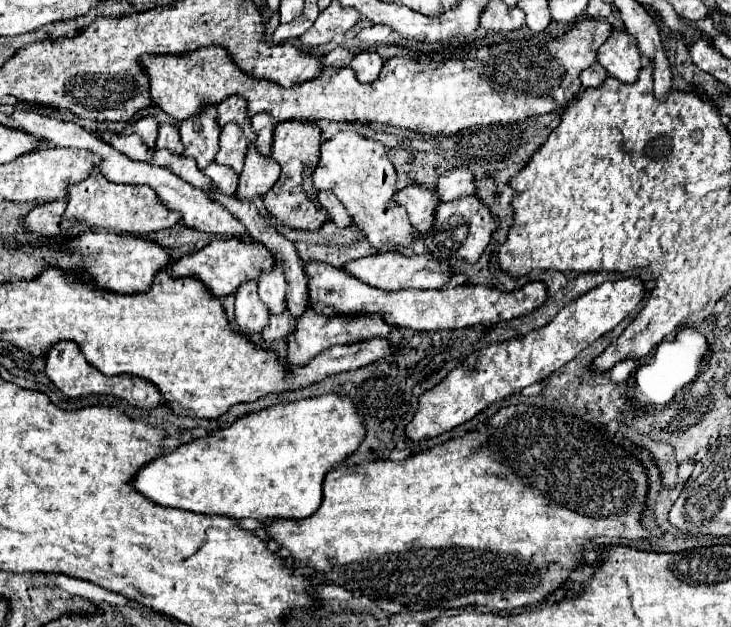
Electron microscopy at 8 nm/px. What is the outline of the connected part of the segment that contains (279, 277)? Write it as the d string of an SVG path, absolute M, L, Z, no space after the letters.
M281 265L275 267L273 273L261 277L259 295L271 315L281 315L285 311L285 289L287 289L287 285L285 285Z

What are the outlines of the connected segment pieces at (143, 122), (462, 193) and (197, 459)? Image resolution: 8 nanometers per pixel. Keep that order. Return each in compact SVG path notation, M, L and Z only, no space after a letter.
M145 117L145 119L139 119L137 123L129 125L127 129L123 129L123 131L121 131L121 137L123 137L123 135L133 135L133 133L137 133L137 135L139 135L139 137L145 141L145 145L155 147L157 129L159 129L157 121L155 121L153 117Z
M451 169L451 171L443 173L435 187L439 203L449 203L453 199L467 197L473 191L475 191L473 175L467 169Z
M319 395L319 397L311 397L311 399L279 403L275 407L269 407L269 409L263 409L263 411L257 411L257 413L249 413L245 417L237 417L229 427L219 429L219 431L215 431L207 437L183 443L173 451L165 451L155 461L143 465L137 471L137 475L131 479L131 485L133 485L133 489L137 489L137 493L141 493L143 497L147 497L147 499L151 499L151 501L155 501L163 507L177 507L177 509L187 509L187 511L193 511L193 513L225 515L225 517L235 517L235 519L253 517L253 519L259 519L259 521L265 521L265 519L271 519L271 517L303 519L303 517L313 515L319 509L319 505L321 505L321 483L323 483L323 477L327 475L327 471L333 469L337 463L341 463L347 455L351 455L359 447L363 437L365 437L365 429L363 429L359 415L357 415L357 409L353 407L351 399L345 397L345 395Z

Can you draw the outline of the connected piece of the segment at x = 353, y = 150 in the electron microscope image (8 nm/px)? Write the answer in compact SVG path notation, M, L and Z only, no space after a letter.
M353 131L337 133L329 141L323 141L319 165L313 171L313 187L317 191L335 191L349 211L353 225L357 225L377 251L407 253L413 243L413 227L409 225L405 209L393 203L393 195L397 191L395 169L379 141L365 139Z

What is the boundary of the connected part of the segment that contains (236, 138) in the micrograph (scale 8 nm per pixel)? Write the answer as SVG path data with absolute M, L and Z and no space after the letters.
M225 125L221 131L219 153L215 161L221 165L229 165L239 175L247 149L249 149L249 141L243 137L243 129L239 125Z

